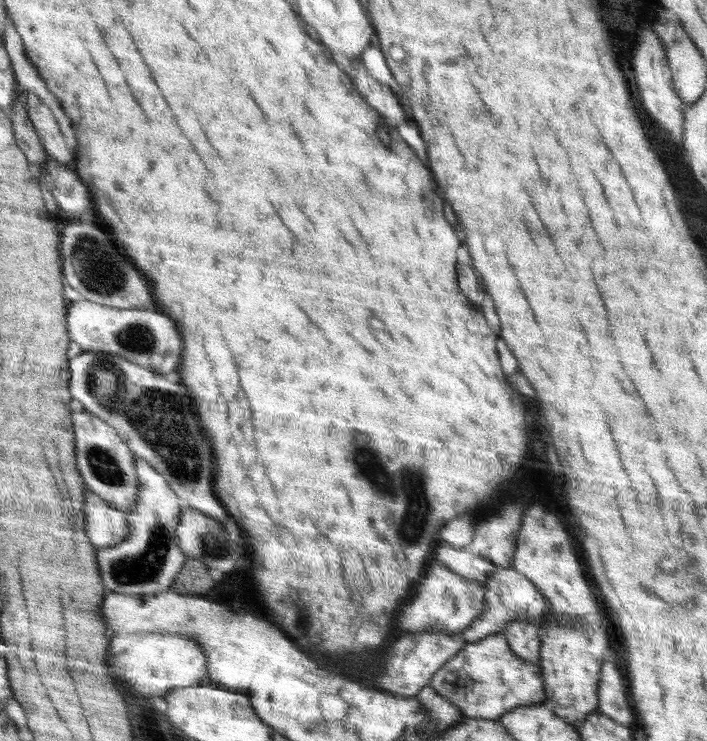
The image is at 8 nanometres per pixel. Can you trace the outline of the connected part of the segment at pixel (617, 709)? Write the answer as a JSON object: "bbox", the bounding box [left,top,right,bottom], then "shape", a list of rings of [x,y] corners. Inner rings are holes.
{"bbox":[598,661,634,724],"shape":[[[603,661],[600,676],[598,711],[620,724],[630,724],[634,716],[626,696],[628,686],[622,674],[612,662]]]}

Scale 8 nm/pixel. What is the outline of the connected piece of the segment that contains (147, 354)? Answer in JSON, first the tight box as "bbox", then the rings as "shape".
{"bbox":[66,297,183,375],"shape":[[[72,297],[68,300],[66,330],[70,334],[70,342],[80,344],[84,350],[114,352],[133,364],[161,375],[178,371],[183,352],[182,340],[175,323],[160,310],[102,306]]]}

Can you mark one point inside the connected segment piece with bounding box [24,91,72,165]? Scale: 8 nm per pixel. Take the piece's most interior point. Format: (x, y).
(50, 137)

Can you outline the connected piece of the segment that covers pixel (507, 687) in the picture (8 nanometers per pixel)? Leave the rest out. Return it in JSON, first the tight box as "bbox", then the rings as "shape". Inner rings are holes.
{"bbox":[430,633,547,719],"shape":[[[503,633],[490,634],[475,643],[466,643],[434,673],[430,685],[440,696],[455,704],[464,716],[497,719],[520,705],[547,706],[541,665],[516,656]]]}

